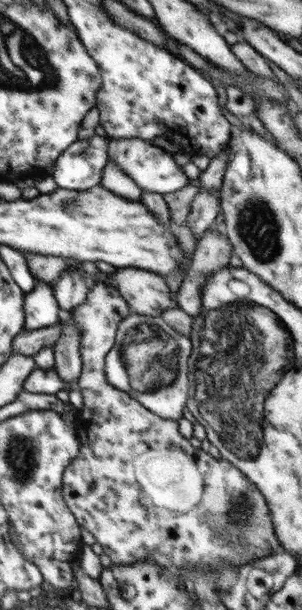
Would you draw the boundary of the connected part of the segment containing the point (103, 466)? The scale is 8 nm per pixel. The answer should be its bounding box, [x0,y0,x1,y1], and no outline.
[61,283,282,592]

